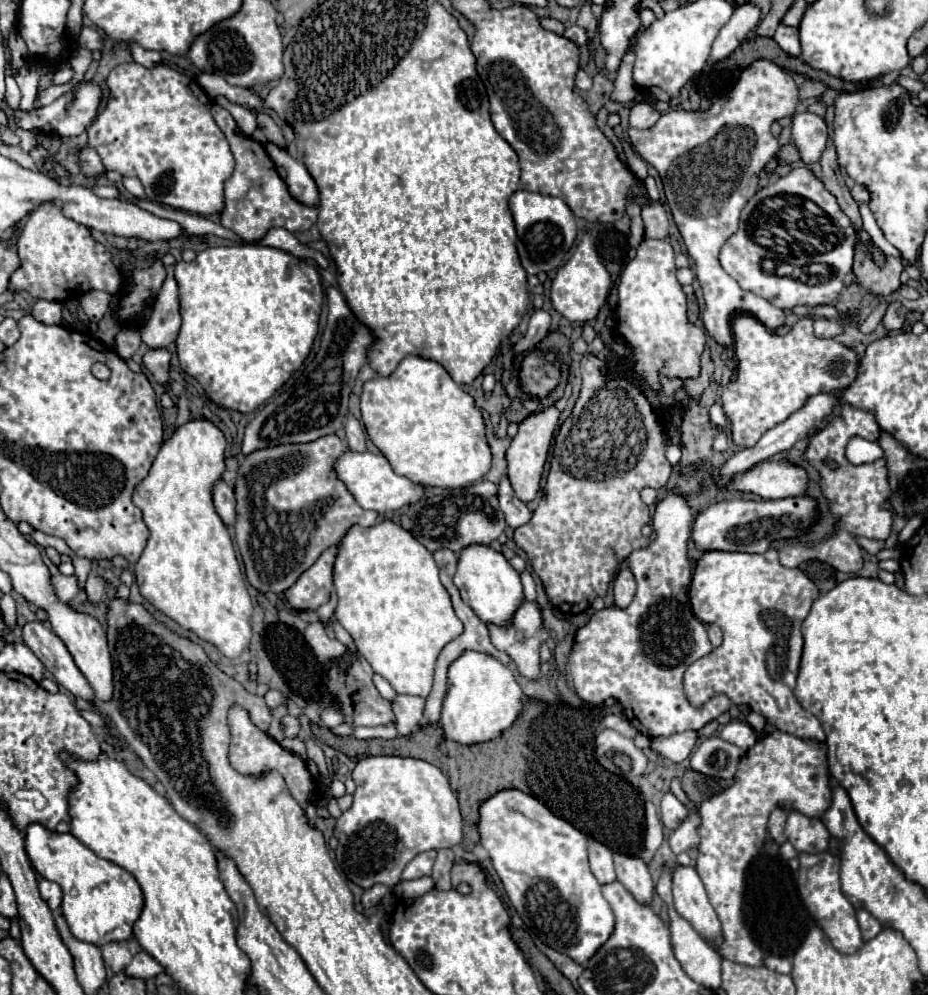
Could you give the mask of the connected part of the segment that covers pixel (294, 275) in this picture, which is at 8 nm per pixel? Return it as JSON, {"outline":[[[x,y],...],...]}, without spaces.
{"outline":[[[225,245],[225,247],[207,247],[197,253],[197,259],[191,263],[179,261],[175,265],[175,279],[179,283],[179,303],[181,303],[181,317],[183,325],[177,337],[177,355],[181,361],[183,371],[193,375],[205,389],[207,397],[215,401],[217,405],[223,405],[227,409],[237,409],[241,413],[255,411],[259,405],[263,405],[291,375],[295,369],[299,369],[309,355],[315,335],[319,331],[319,313],[321,313],[321,303],[323,303],[323,287],[321,287],[321,277],[313,265],[303,261],[273,247],[263,247],[263,245]]]}

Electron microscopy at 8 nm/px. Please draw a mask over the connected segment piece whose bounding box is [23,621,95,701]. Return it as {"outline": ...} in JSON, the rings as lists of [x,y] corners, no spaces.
{"outline":[[[27,621],[23,625],[23,641],[67,691],[87,701],[95,699],[93,689],[89,687],[83,673],[77,669],[67,647],[51,629],[47,629],[39,621]]]}

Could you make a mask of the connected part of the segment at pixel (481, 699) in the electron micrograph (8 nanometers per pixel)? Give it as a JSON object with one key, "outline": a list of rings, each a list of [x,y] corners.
{"outline":[[[463,651],[447,671],[447,693],[441,709],[441,727],[457,743],[471,745],[501,735],[521,713],[523,691],[509,667],[481,651]]]}

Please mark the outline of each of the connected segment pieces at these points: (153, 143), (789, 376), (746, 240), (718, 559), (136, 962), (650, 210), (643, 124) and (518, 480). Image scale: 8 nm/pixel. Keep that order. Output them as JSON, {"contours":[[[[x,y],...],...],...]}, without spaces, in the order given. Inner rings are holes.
{"contours":[[[[137,63],[117,65],[107,77],[107,103],[87,129],[87,147],[95,149],[107,169],[123,177],[137,177],[145,189],[147,199],[191,211],[197,215],[213,215],[223,209],[223,185],[233,175],[233,155],[229,143],[211,115],[211,99],[197,83],[197,79],[171,69],[161,63],[157,67],[143,67]]],[[[743,313],[731,319],[735,355],[737,361],[737,379],[723,387],[721,399],[723,409],[731,421],[731,437],[735,445],[751,447],[767,429],[785,421],[793,411],[797,411],[811,395],[821,391],[845,389],[853,383],[857,371],[857,355],[833,339],[819,339],[813,333],[811,317],[799,319],[787,335],[775,335],[759,319]],[[757,339],[757,347],[753,347]]],[[[803,165],[791,169],[773,185],[759,189],[747,201],[737,233],[731,235],[719,251],[719,263],[741,289],[765,297],[769,303],[781,309],[793,309],[797,305],[817,307],[833,303],[845,287],[845,277],[853,267],[857,245],[865,245],[873,263],[883,267],[885,253],[873,243],[865,229],[855,229],[853,221],[839,207],[835,195],[809,167]],[[817,241],[823,245],[817,245]],[[811,263],[833,267],[833,277],[819,285],[807,285],[795,277],[775,273],[779,265],[805,267]]],[[[767,549],[761,555],[745,555],[731,551],[705,551],[697,561],[693,581],[689,587],[689,601],[695,617],[703,623],[717,623],[723,631],[723,643],[715,647],[709,655],[701,657],[687,667],[683,677],[683,687],[689,703],[693,707],[703,707],[715,695],[727,695],[735,705],[749,705],[753,711],[761,713],[779,731],[791,733],[795,737],[809,737],[823,741],[825,733],[811,713],[807,713],[793,695],[797,669],[801,661],[803,637],[801,623],[807,617],[819,591],[799,569],[787,569],[779,563],[777,551]]],[[[139,951],[135,957],[133,957],[133,961],[131,961],[131,965],[125,969],[125,973],[127,975],[133,975],[133,977],[141,977],[141,979],[151,979],[151,977],[157,977],[159,973],[163,973],[165,969],[149,955],[149,953],[145,953],[145,951]]],[[[659,203],[651,207],[643,207],[641,211],[643,223],[645,223],[645,235],[653,239],[665,239],[668,236],[671,221],[666,209]]],[[[635,103],[631,107],[631,113],[629,113],[629,123],[631,127],[637,127],[637,129],[649,129],[657,123],[659,119],[659,111],[655,111],[649,103]]],[[[547,407],[543,411],[531,413],[527,419],[521,421],[519,433],[513,437],[513,441],[511,441],[511,445],[505,453],[507,477],[511,481],[515,495],[525,503],[529,503],[537,497],[541,475],[543,475],[543,465],[547,461],[547,451],[549,451],[549,445],[551,445],[551,439],[553,439],[557,419],[559,419],[559,411],[555,407]]]]}

